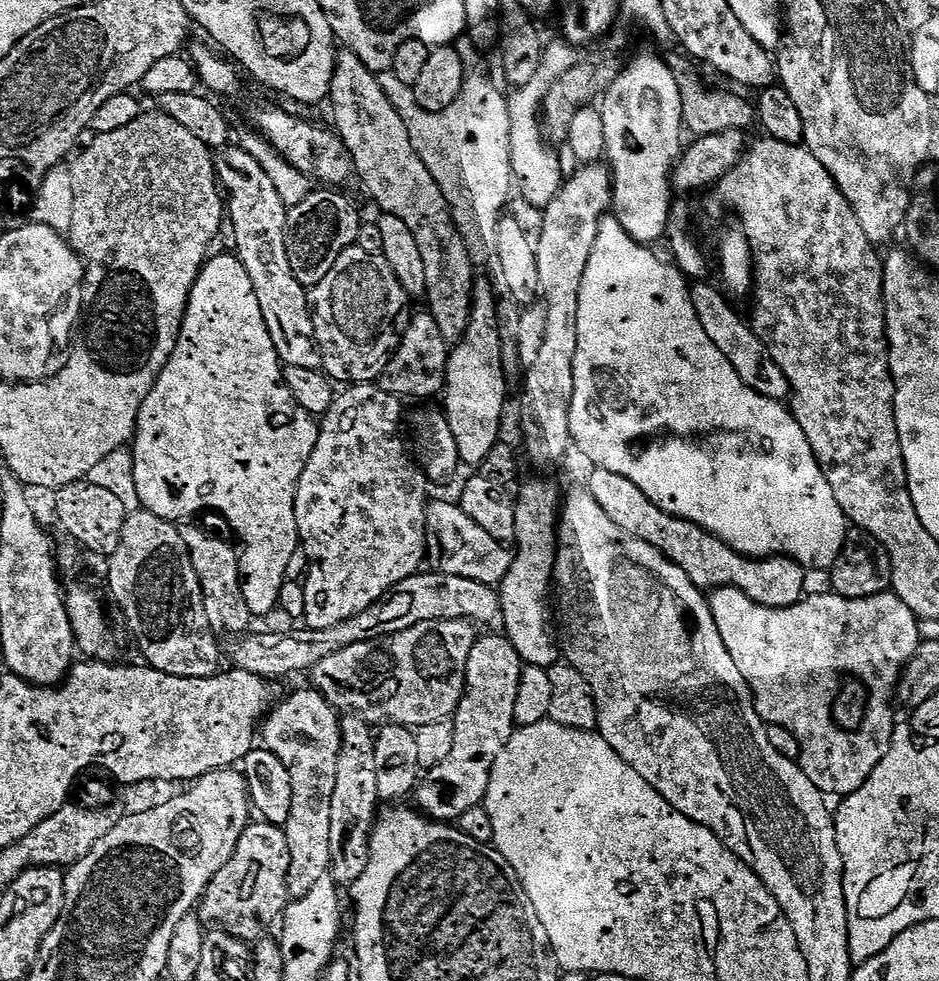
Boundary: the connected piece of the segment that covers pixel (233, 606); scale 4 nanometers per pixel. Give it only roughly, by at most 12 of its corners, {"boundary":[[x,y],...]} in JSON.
{"boundary":[[181,523],[213,632],[245,635],[240,552]]}

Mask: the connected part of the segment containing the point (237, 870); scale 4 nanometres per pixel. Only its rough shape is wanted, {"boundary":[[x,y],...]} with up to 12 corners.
{"boundary":[[249,823],[200,919],[255,942],[290,903],[283,827]]}

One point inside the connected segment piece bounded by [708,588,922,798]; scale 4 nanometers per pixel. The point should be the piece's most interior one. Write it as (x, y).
(794, 659)

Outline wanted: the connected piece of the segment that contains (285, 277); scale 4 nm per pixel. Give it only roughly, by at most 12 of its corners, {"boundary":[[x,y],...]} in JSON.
{"boundary":[[240,146],[216,157],[236,255],[285,367],[319,371],[288,206]]}

